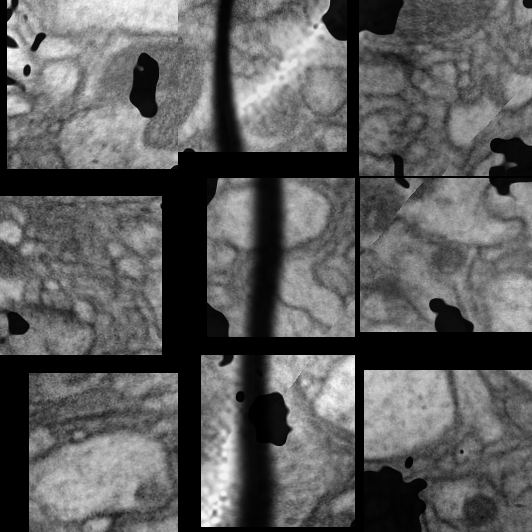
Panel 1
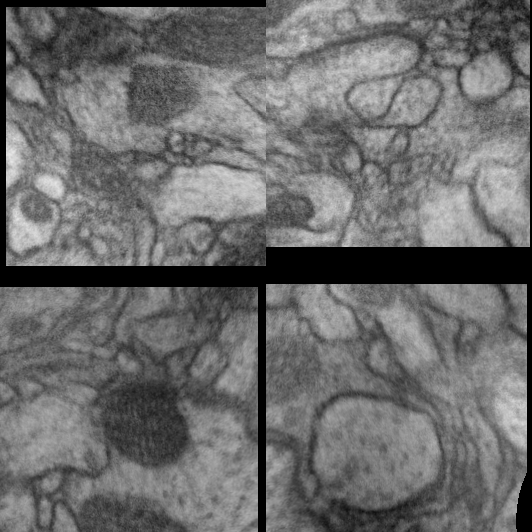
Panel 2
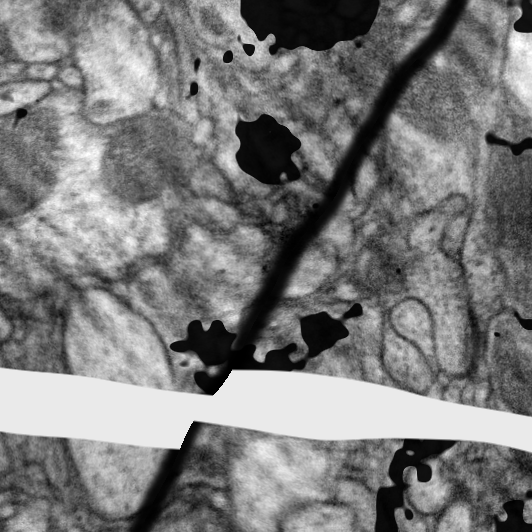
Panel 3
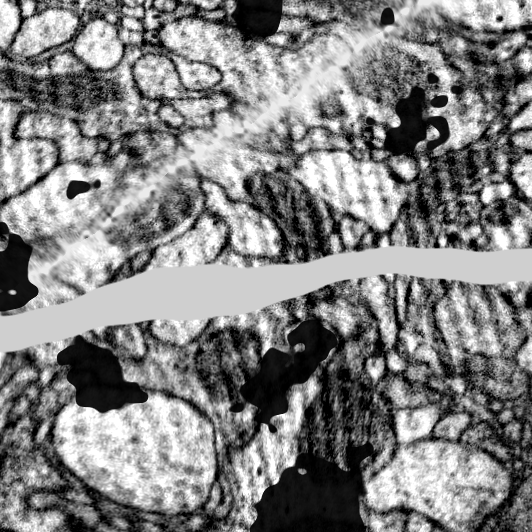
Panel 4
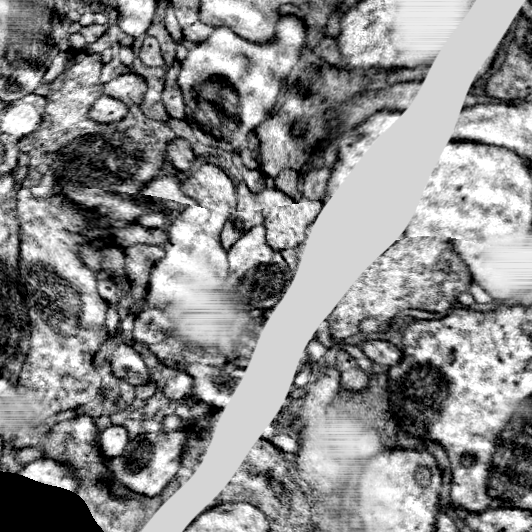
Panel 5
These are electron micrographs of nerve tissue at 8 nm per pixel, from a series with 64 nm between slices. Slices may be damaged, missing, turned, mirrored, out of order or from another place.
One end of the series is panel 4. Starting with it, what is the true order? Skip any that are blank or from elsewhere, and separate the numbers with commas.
4, 2, 3, 1, 5

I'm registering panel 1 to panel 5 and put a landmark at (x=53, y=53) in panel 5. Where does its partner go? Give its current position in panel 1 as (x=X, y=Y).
(x=405, y=38)

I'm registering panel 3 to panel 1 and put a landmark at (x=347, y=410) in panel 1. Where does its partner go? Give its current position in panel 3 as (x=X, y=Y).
(x=95, y=321)

